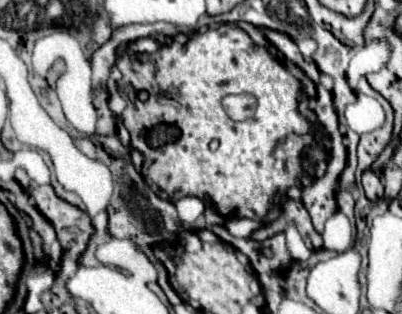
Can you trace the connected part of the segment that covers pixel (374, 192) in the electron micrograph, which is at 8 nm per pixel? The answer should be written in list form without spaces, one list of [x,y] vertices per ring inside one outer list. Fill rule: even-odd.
[[[366,171],[362,175],[362,185],[364,185],[364,191],[366,191],[366,197],[370,201],[378,201],[384,197],[384,187],[382,187],[382,181],[380,177],[374,173],[374,171]]]

